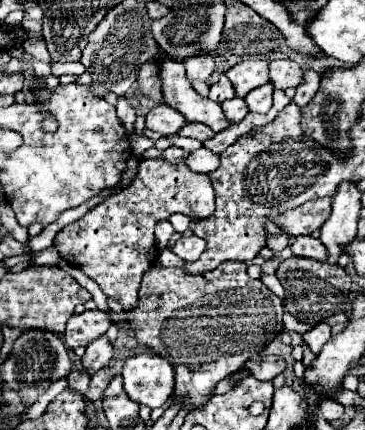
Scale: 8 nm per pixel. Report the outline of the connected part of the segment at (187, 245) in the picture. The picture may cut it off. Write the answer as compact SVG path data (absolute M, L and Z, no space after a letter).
M191 234L191 236L181 236L171 250L173 250L181 260L185 260L185 262L195 262L195 260L203 254L205 242L203 242L199 236L195 236L195 234Z

